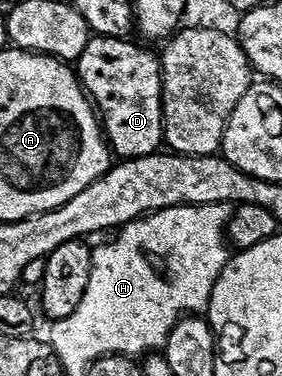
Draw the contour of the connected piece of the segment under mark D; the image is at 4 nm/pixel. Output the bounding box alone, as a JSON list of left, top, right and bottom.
[73,34,165,159]

